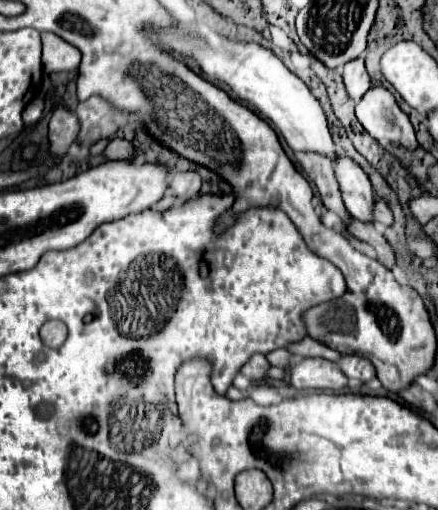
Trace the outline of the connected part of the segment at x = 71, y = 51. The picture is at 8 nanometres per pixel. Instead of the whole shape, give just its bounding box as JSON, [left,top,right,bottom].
[40,33,80,74]

